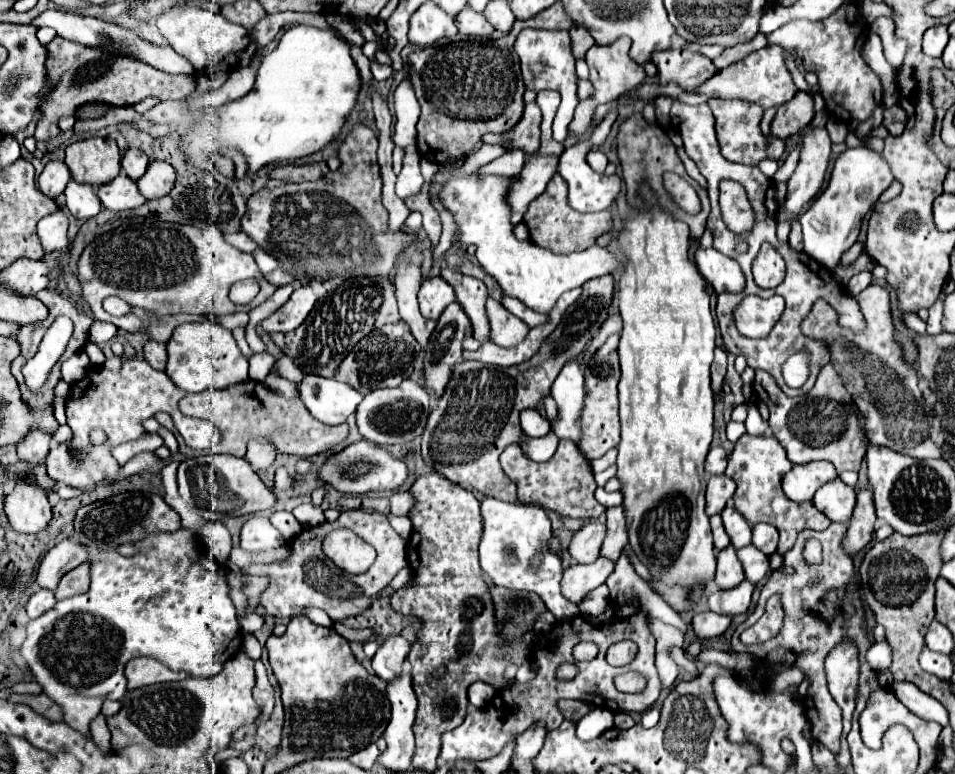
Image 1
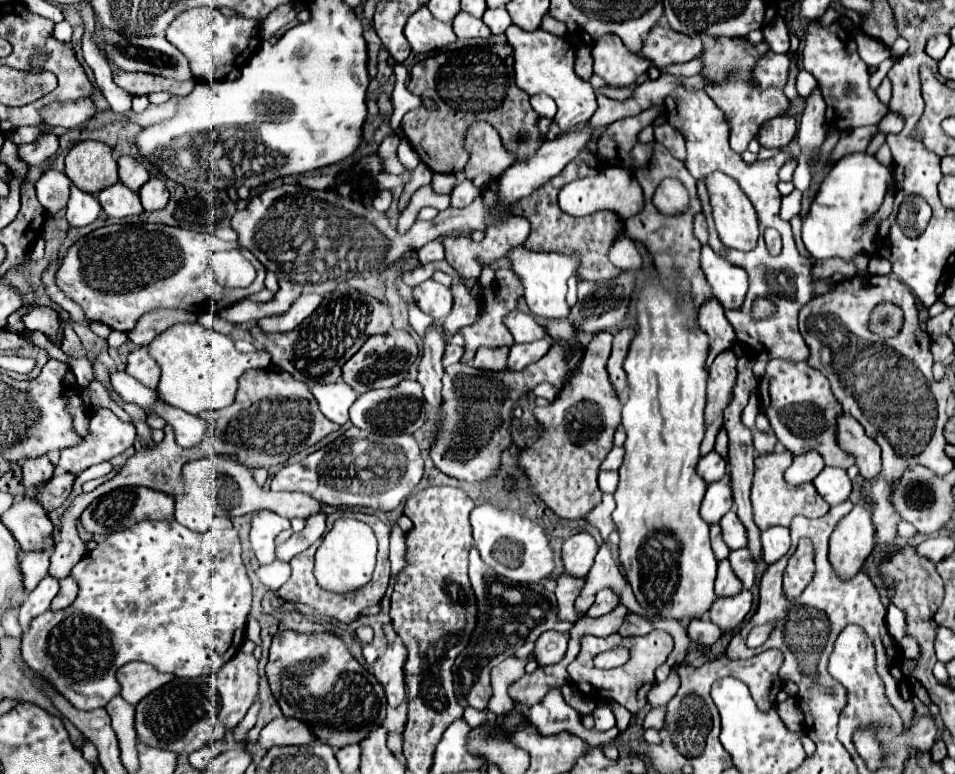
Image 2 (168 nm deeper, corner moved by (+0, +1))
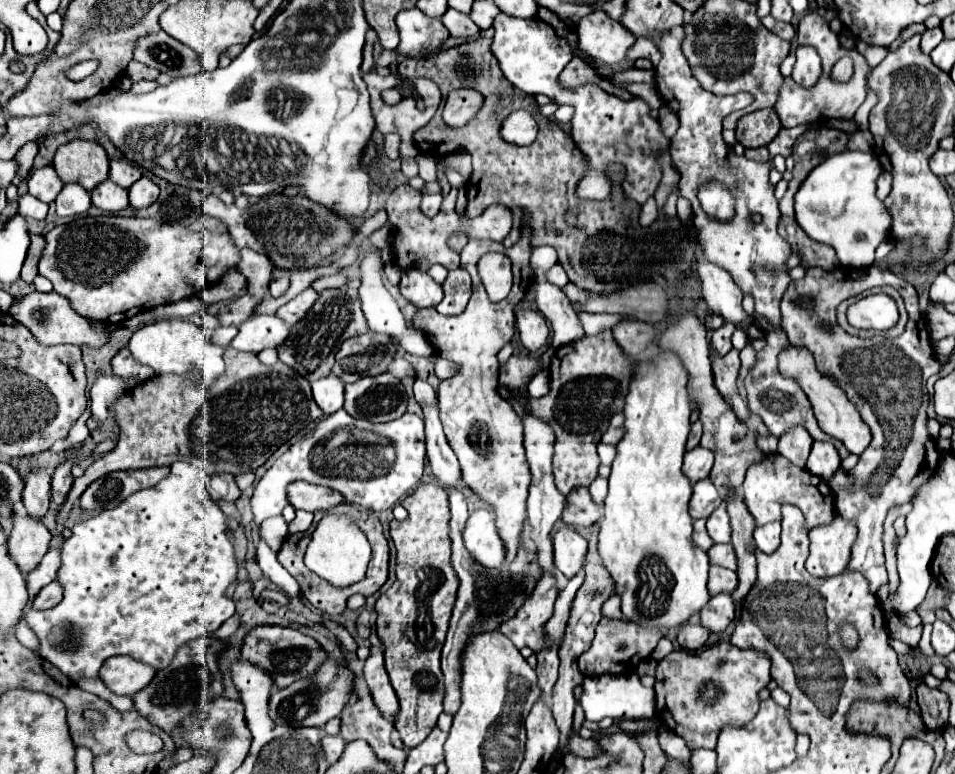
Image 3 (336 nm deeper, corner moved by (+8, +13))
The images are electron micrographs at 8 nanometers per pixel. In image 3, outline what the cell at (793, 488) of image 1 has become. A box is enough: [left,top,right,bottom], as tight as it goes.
[779,427,813,467]

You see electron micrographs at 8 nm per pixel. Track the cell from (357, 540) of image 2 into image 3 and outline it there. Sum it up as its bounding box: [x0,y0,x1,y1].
[305,513,371,587]

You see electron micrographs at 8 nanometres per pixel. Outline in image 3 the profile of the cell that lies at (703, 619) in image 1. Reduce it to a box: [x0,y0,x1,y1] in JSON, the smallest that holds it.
[677,623,709,651]

